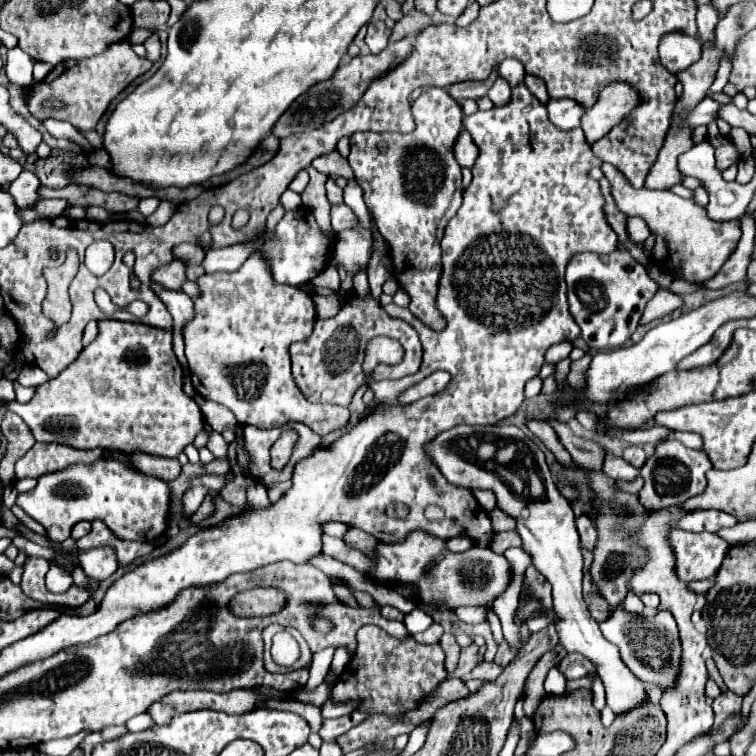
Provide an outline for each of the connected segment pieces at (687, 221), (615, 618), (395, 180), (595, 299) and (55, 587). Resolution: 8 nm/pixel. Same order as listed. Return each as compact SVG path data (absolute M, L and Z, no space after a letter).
M603 162L601 168L605 172L605 178L611 182L611 192L617 202L617 208L627 216L643 218L649 224L651 232L657 236L653 248L653 260L659 266L665 264L669 272L681 268L683 278L689 282L703 282L719 272L719 268L731 256L741 238L741 228L737 220L731 220L727 224L707 220L705 208L697 206L691 200L679 198L669 190L649 190L649 188L637 190L625 180L625 176L613 164Z
M619 608L611 616L607 616L607 620L599 622L599 628L603 636L619 648L625 666L629 666L629 670L641 682L657 688L675 686L681 670L681 640L677 622L671 616L671 612L661 610L651 616L645 616L645 614L631 614Z
M425 88L423 94L413 104L413 120L415 130L409 134L399 132L355 132L351 136L351 154L349 164L355 172L355 180L363 188L363 200L375 218L375 224L379 228L379 234L389 244L389 256L395 268L397 282L407 290L411 296L409 310L419 316L423 324L427 324L431 330L443 330L445 318L437 310L437 284L441 276L441 238L445 224L455 216L455 212L461 206L461 168L453 156L453 142L457 134L461 132L461 118L463 112L459 104L447 94L445 88Z
M621 248L611 254L575 254L567 264L565 282L569 312L581 328L581 338L593 350L615 348L629 340L639 324L645 304L659 290L659 284L649 278L647 268Z
M51 562L49 572L47 572L47 588L51 592L67 592L71 586L73 586L72 575L63 572L59 566Z

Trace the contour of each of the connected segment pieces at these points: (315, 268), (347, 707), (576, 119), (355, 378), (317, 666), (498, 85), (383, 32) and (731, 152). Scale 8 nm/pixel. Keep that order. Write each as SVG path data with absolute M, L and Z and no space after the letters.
M297 208L293 212L287 212L273 232L263 228L261 232L255 232L243 242L253 244L259 240L263 240L263 244L257 252L265 254L271 268L271 276L277 284L289 284L289 286L307 284L327 268L329 254L331 254L331 238L317 226L315 218L311 216L311 210L307 208Z
M329 696L329 700L321 706L321 716L324 719L339 718L345 714L351 714L353 710L357 710L357 706L361 704L361 700L345 700L345 702L335 702L333 696Z
M551 98L547 102L547 110L549 120L561 130L577 128L581 124L581 116L585 114L583 108L579 108L579 104L571 102L569 98Z
M369 296L367 300L351 298L337 316L327 320L317 320L313 334L291 346L291 366L293 366L293 380L303 392L309 402L329 402L339 406L349 406L355 390L365 384L365 374L361 364L365 360L365 346L375 336L389 336L403 346L403 362L389 366L377 366L377 376L407 376L415 374L421 364L421 342L417 332L403 320L395 320L383 312L383 308Z
M323 648L319 652L315 652L313 656L313 666L311 666L311 672L309 672L309 682L307 682L307 688L315 688L323 682L323 676L329 672L331 668L331 660L333 660L333 654L335 654L335 648Z
M497 76L495 84L491 86L491 90L489 90L487 96L489 96L489 100L491 100L495 106L507 104L507 100L509 100L509 96L511 96L511 86L507 84L507 80L503 80L501 76Z
M369 22L367 26L367 36L365 36L365 44L369 46L369 50L373 54L379 54L389 40L389 28L385 26L385 22Z
M715 122L707 124L707 142L715 148L715 160L717 160L719 170L725 170L731 164L739 162L739 154L735 150L735 144L727 136L719 134Z

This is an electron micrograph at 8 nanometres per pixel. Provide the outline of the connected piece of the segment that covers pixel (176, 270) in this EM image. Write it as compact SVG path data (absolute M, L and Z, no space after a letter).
M173 260L173 262L169 262L167 266L161 266L161 268L153 270L151 278L153 278L155 282L163 284L165 288L181 288L183 282L187 280L187 278L183 276L183 268L185 268L183 262Z

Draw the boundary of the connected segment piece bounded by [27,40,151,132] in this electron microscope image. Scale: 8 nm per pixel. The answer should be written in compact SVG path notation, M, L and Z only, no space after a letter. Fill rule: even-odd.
M127 40L111 44L103 54L93 56L93 58L83 58L83 60L69 60L63 64L57 64L45 80L39 84L33 84L27 96L27 108L29 114L35 116L37 120L45 118L55 118L55 120L67 120L75 128L89 132L95 130L97 122L103 118L107 112L111 100L121 94L137 76L145 74L151 68L151 62L147 58L139 58L131 44ZM45 100L61 100L65 104L63 110L45 110L41 102Z

